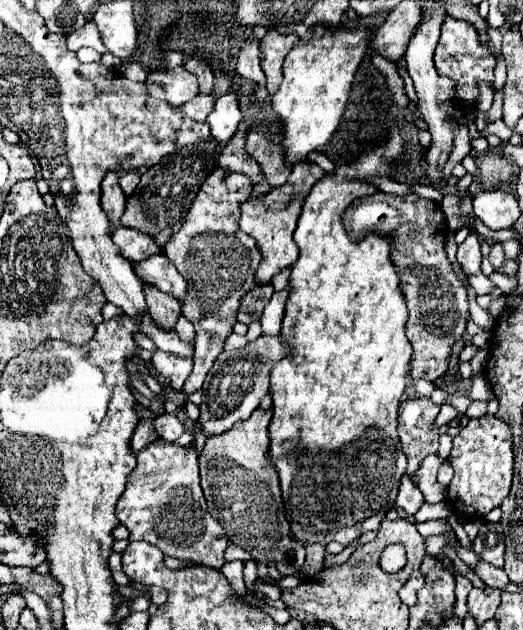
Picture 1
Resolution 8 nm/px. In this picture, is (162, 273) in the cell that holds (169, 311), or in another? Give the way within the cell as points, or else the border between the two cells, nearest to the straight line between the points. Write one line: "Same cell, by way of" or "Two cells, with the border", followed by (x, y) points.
Two cells, with the border (143, 282), (155, 285), (156, 288), (169, 292), (170, 294), (172, 294), (172, 296), (174, 296), (174, 298), (177, 298), (179, 301), (181, 301)

